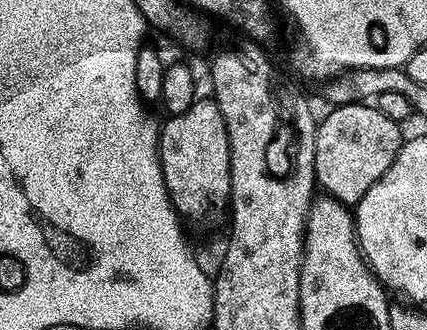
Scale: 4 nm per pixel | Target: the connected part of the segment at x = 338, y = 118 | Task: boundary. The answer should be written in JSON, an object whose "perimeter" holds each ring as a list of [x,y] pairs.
{"perimeter":[[[366,102],[345,103],[330,109],[315,128],[315,182],[339,203],[354,205],[393,165],[399,152],[401,127]]]}

